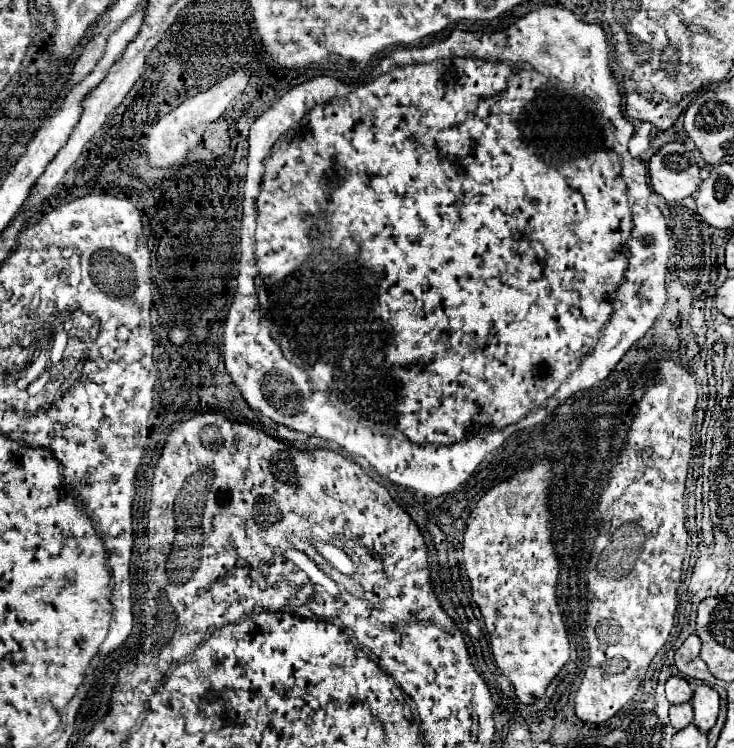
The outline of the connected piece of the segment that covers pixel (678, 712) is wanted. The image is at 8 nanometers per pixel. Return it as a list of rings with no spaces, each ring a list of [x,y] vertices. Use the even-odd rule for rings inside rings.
[[[689,702],[671,706],[669,708],[669,716],[671,716],[671,726],[675,730],[683,730],[685,726],[689,726],[693,722],[693,706]]]

